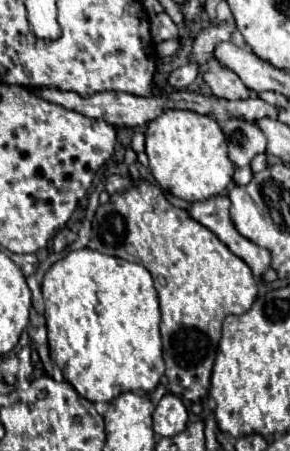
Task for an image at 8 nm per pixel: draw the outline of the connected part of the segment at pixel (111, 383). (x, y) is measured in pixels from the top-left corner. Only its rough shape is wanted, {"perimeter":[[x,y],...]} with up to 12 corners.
{"perimeter":[[69,251],[41,289],[81,397],[153,391],[161,313],[143,265]]}

